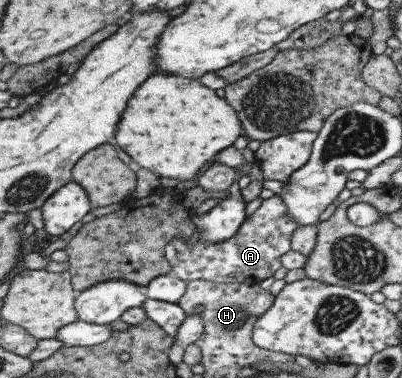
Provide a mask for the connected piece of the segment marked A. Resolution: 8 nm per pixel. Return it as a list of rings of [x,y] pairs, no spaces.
[[[273,195],[262,201],[259,208],[244,220],[244,224],[240,226],[238,234],[232,236],[230,240],[218,242],[218,244],[212,244],[212,242],[208,243],[207,241],[200,242],[200,240],[198,240],[194,246],[190,246],[187,242],[188,238],[176,236],[176,238],[172,238],[172,240],[168,242],[168,246],[166,246],[166,256],[172,265],[172,273],[186,282],[202,279],[219,283],[256,285],[262,282],[262,280],[274,276],[276,270],[282,268],[282,258],[292,250],[292,237],[294,237],[294,231],[296,231],[298,227],[300,227],[300,224],[294,222],[294,220],[287,215],[284,200],[282,200],[279,195]]]

